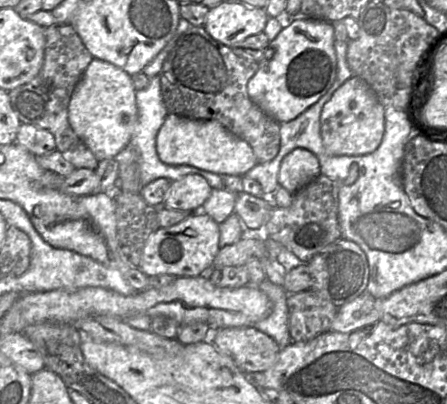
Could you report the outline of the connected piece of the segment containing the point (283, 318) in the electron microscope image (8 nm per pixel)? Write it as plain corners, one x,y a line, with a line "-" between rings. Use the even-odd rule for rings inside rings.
268,279
263,280
257,287
267,295
272,308
264,319
252,327
273,338
280,348
288,346
292,342
288,325
288,294
283,287
273,284

